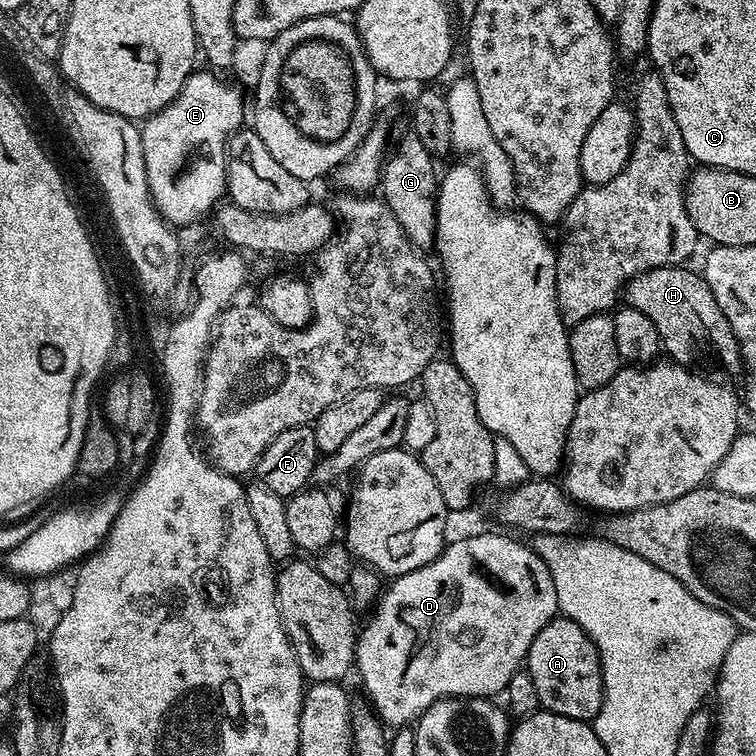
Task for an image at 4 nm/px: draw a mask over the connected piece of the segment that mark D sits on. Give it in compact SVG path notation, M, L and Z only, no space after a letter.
M496 532L451 541L434 562L395 577L389 584L374 605L368 628L359 629L354 665L355 671L360 671L367 703L388 726L411 725L434 702L447 696L492 698L495 692L503 693L510 678L527 661L538 630L558 616L558 594L544 559L535 547L527 548Z

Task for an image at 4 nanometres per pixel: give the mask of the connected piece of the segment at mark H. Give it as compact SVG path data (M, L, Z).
M688 266L646 270L624 285L622 300L627 307L642 310L654 322L663 351L669 352L675 363L691 365L691 360L698 359L700 352L708 351L726 371L741 371L740 344L718 306L718 298L714 298L699 271L691 272Z

